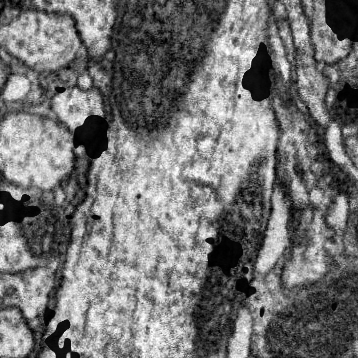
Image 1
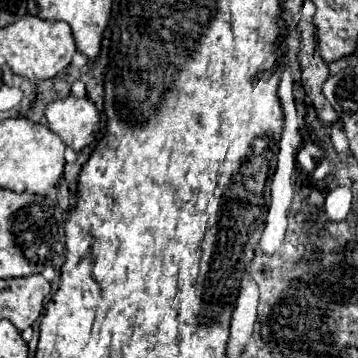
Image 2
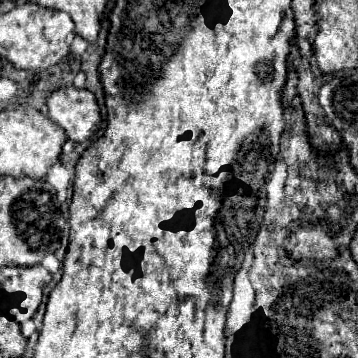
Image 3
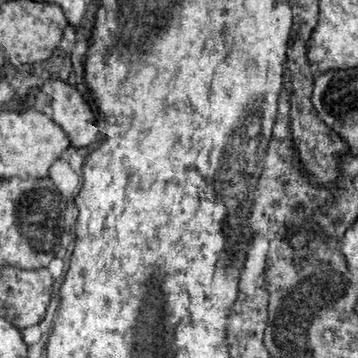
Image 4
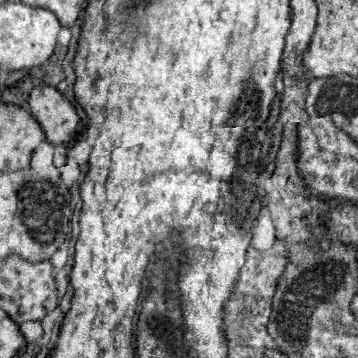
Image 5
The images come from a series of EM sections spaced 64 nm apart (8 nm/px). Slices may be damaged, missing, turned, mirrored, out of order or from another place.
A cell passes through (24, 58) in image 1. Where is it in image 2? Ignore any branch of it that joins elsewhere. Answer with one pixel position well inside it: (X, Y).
(33, 48)

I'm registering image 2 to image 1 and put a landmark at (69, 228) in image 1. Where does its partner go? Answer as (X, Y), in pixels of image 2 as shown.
(66, 237)

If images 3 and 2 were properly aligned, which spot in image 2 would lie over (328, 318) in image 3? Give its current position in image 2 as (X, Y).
(331, 309)

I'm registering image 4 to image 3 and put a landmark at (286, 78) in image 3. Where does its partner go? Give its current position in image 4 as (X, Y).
(279, 73)

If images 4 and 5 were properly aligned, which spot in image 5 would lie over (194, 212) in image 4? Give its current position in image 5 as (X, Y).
(198, 205)

